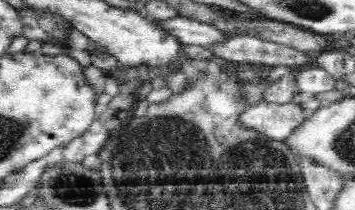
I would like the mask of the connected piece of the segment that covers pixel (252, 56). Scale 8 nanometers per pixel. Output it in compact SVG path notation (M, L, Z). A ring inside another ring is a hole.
M234 35L224 42L210 44L206 48L230 62L284 65L296 69L296 66L306 64L308 61L308 57L300 50L250 35Z

